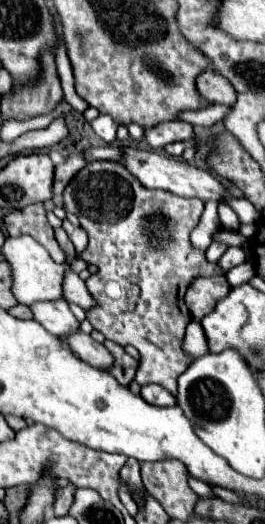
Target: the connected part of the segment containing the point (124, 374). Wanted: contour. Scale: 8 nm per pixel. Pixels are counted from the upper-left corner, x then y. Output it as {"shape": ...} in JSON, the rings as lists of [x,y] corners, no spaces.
{"shape":[[[106,340],[104,346],[114,356],[114,364],[110,368],[106,368],[106,372],[112,374],[122,386],[130,386],[130,382],[134,380],[136,368],[138,368],[138,360],[132,358],[130,354],[126,354],[122,346],[118,346],[118,344],[110,342],[110,340]]]}

